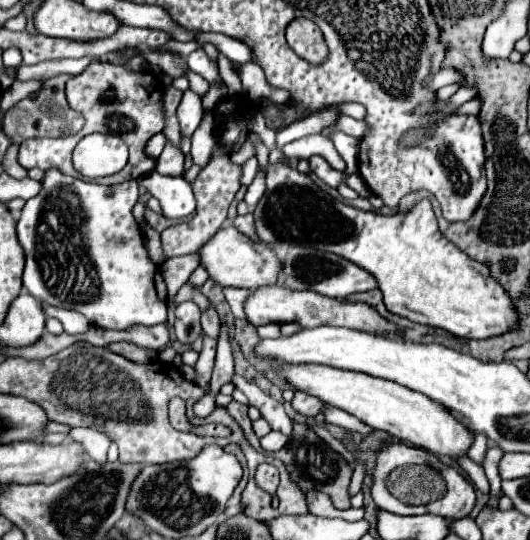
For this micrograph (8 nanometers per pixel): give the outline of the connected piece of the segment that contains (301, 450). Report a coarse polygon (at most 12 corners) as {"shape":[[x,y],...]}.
{"shape":[[311,429],[273,455],[303,491],[323,491],[349,509],[351,469]]}

